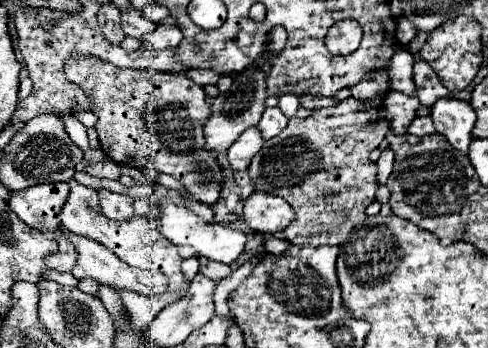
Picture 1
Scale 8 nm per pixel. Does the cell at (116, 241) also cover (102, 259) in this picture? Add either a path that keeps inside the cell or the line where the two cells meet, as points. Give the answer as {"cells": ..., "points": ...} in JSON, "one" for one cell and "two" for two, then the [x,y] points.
{"cells":"two","points":[[72,234],[78,234],[78,236],[89,238],[91,241],[99,242],[108,250],[114,252],[126,264],[145,269]]}

